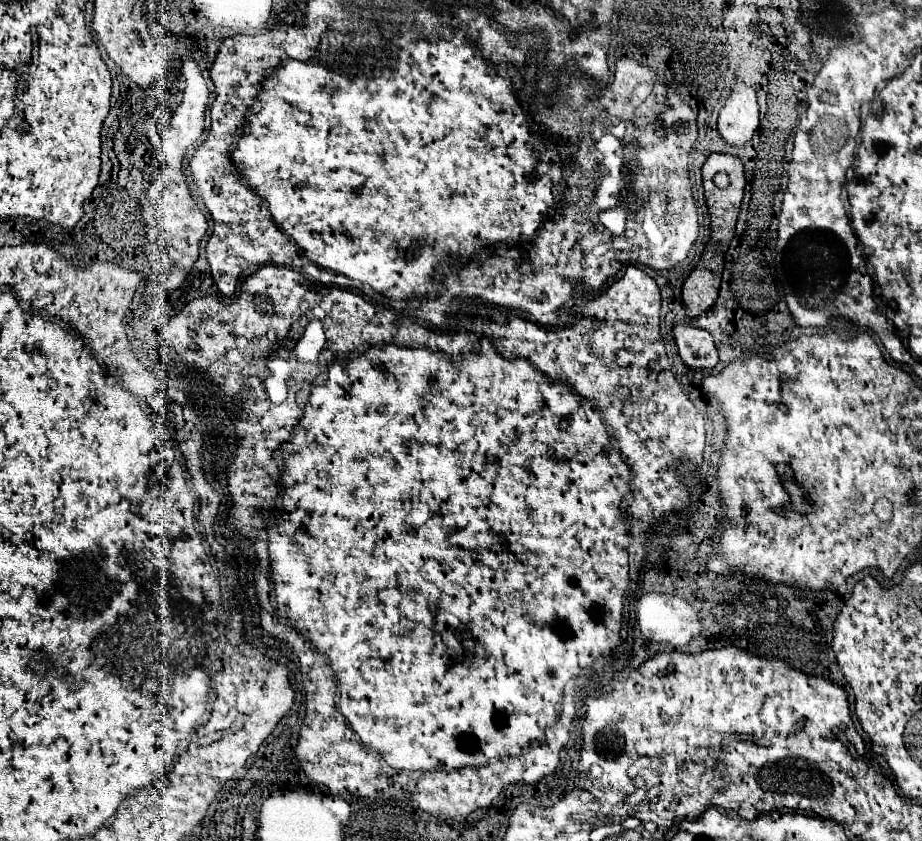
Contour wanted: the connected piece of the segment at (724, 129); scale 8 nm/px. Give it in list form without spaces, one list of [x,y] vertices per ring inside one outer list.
[[[736,81],[726,99],[720,117],[718,131],[730,145],[744,145],[756,133],[758,121],[758,95],[752,85]]]

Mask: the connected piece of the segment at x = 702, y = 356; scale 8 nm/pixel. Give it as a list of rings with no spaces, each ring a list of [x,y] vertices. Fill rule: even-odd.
[[[674,325],[674,339],[682,361],[692,369],[712,369],[718,363],[718,351],[706,329],[690,325]]]

